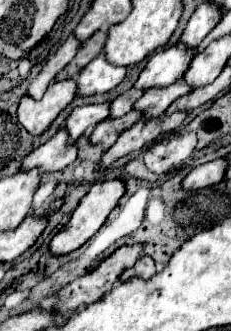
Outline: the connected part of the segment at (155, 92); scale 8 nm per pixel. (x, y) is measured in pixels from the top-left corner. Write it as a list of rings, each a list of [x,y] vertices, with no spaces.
[[[179,80],[171,86],[163,86],[163,88],[149,88],[145,90],[145,94],[135,102],[135,108],[137,110],[145,110],[145,116],[143,118],[153,118],[157,114],[163,114],[171,104],[173,100],[189,94],[193,88]]]

